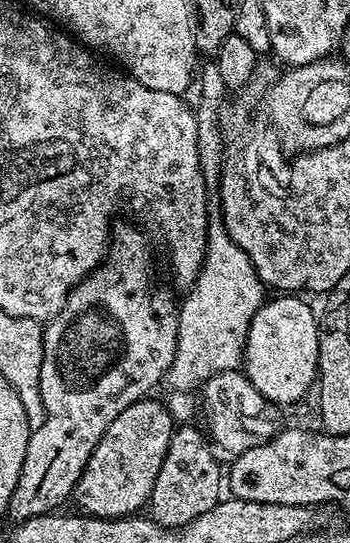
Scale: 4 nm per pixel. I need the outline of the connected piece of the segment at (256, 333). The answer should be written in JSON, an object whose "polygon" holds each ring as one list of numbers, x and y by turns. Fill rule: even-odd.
{"polygon":[[281,293,261,304,261,308,255,313,255,317,249,326,249,332,245,338,245,358,243,370,245,375,267,397,267,401,278,405,284,403,297,403,305,394,310,394,317,377,317,358,319,357,319,326,318,316,304,303,304,298,293,293]]}

